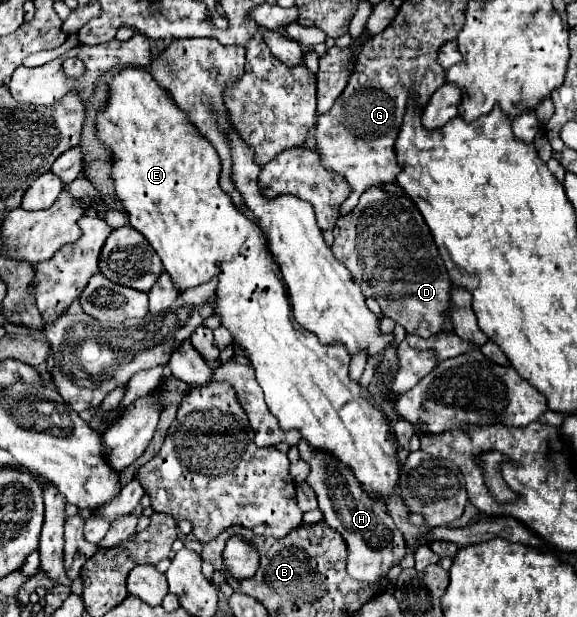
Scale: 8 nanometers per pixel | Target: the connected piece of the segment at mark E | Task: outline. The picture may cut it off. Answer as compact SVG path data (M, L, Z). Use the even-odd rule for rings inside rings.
M124 67L112 77L108 87L108 103L100 113L96 113L96 139L112 155L110 177L114 181L116 199L128 213L130 225L148 239L152 249L160 255L166 273L174 279L174 285L180 291L208 283L214 277L218 279L216 315L222 317L222 325L246 349L246 355L256 369L256 381L264 391L264 401L278 419L280 427L300 429L302 439L312 447L334 453L372 493L392 493L398 485L398 449L388 419L372 403L368 389L362 389L348 377L350 355L346 355L346 347L320 345L310 331L294 327L280 267L270 255L258 225L246 219L234 207L232 199L222 193L220 157L212 143L198 133L188 115L146 69Z

